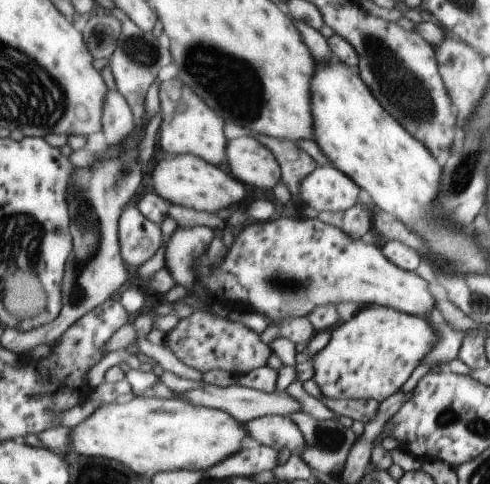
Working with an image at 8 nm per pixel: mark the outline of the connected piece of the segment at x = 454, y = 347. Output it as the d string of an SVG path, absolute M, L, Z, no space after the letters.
M449 323L432 327L437 331L437 335L441 335L441 339L437 341L437 347L433 347L433 351L429 351L429 355L425 355L425 363L427 365L442 363L447 368L449 362L458 357L467 331L455 331Z

